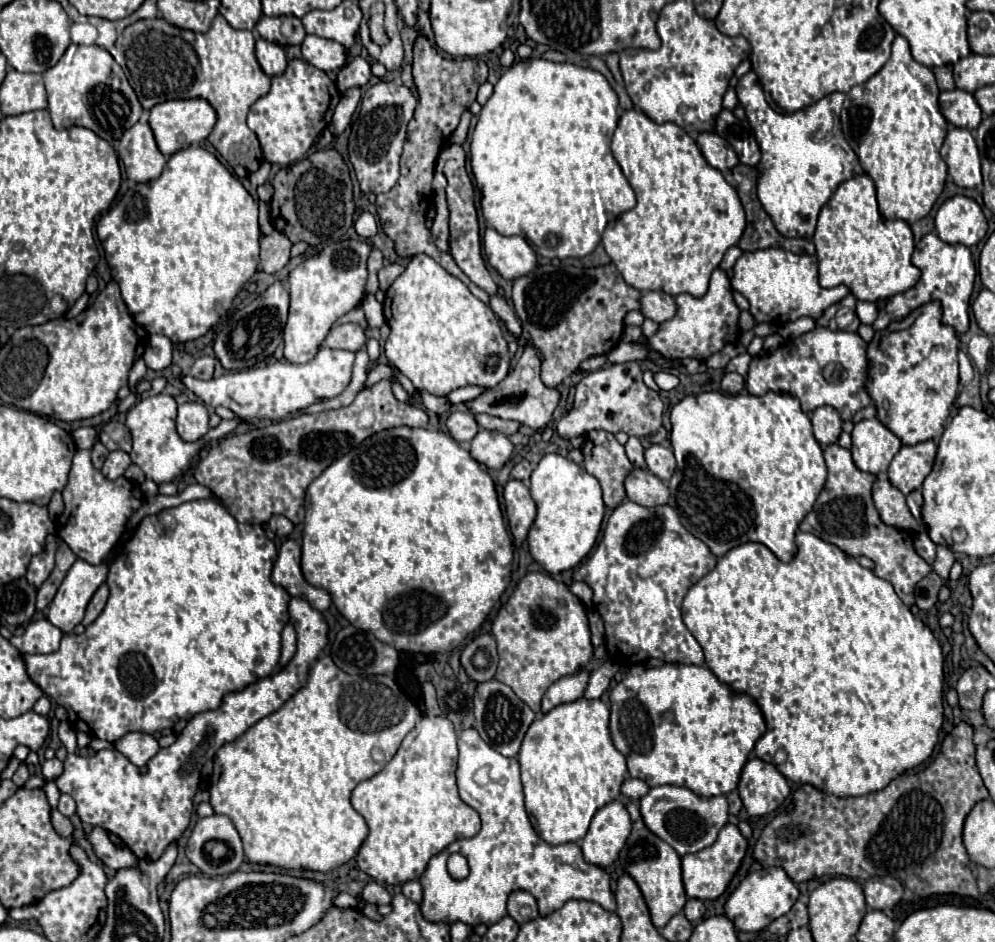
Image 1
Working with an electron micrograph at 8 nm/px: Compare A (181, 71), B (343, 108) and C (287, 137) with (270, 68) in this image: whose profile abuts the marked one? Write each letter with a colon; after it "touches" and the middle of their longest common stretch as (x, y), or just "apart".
A: touches (258, 60)
B: apart
C: touches (282, 72)

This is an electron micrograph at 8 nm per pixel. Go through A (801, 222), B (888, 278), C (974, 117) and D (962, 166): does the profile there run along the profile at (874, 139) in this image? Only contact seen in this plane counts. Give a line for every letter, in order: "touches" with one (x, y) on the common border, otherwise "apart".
A: touches (845, 139)
B: touches (877, 202)
C: touches (940, 110)
D: touches (941, 153)

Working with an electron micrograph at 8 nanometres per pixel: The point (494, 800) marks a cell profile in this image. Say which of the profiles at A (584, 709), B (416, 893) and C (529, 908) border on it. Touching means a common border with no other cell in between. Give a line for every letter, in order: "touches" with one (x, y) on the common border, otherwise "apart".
A: touches (533, 823)
B: touches (422, 890)
C: touches (528, 893)

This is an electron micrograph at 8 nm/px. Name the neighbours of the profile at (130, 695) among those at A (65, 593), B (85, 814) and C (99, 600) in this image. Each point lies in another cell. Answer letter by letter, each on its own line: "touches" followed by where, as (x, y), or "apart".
A: touches (107, 573)
B: touches (233, 691)
C: touches (104, 606)

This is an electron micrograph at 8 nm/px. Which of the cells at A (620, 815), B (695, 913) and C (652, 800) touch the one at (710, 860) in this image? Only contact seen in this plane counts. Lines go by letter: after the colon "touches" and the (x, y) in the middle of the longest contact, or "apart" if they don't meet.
A: apart
B: touches (698, 899)
C: touches (709, 845)

